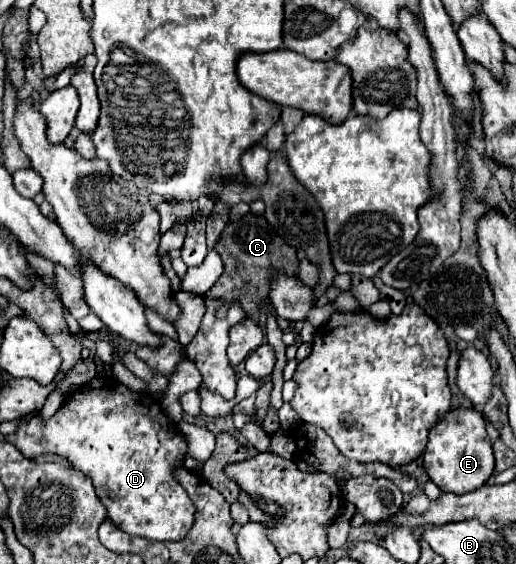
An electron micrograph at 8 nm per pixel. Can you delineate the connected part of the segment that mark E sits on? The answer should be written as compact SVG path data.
M458 407L458 409L450 409L442 421L438 421L434 427L430 427L428 433L428 445L426 451L422 453L422 461L424 461L424 471L430 475L430 481L436 483L442 491L448 493L468 493L470 489L478 489L484 485L484 481L492 475L494 471L494 453L492 453L492 445L490 445L490 437L486 433L486 419L480 411L476 411L474 407Z

